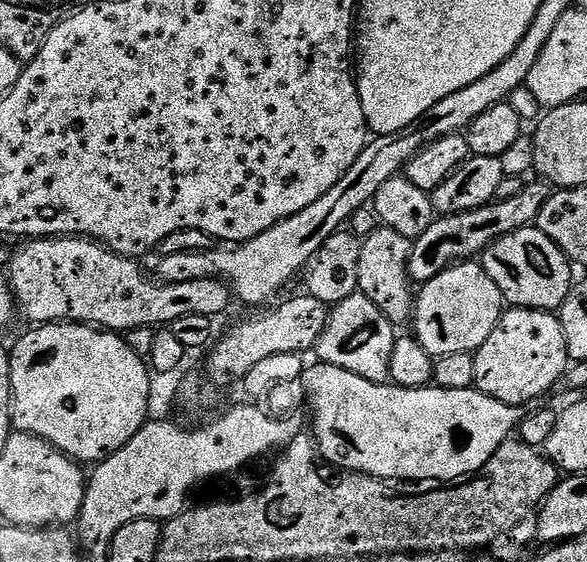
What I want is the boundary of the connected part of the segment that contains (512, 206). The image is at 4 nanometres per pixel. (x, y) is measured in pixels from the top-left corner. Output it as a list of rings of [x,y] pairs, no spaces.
[[[535,179],[527,183],[526,188],[520,190],[520,194],[516,194],[516,198],[495,199],[476,210],[457,212],[451,216],[439,215],[424,234],[412,240],[411,281],[418,286],[424,285],[455,262],[470,262],[481,257],[485,248],[500,237],[512,234],[521,228],[531,227],[537,221],[540,210],[544,210],[544,202],[548,202],[551,191],[551,185],[545,180]]]

